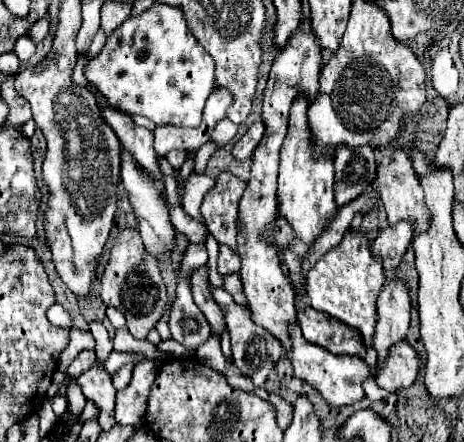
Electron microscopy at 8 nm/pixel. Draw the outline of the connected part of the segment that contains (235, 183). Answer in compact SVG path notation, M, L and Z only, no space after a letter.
M223 172L217 176L217 184L201 204L201 218L207 224L211 236L229 248L235 250L235 242L239 236L237 228L237 206L239 198L245 192L245 182L233 176L231 172Z

